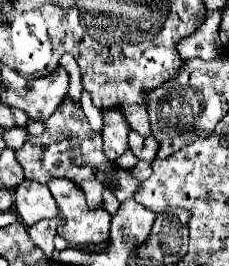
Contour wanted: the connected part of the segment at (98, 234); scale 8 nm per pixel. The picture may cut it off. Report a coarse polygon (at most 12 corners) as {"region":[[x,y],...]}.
{"region":[[67,178],[47,184],[71,246],[107,244],[111,214]]}

